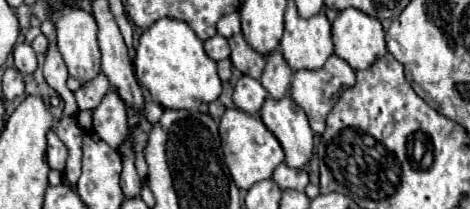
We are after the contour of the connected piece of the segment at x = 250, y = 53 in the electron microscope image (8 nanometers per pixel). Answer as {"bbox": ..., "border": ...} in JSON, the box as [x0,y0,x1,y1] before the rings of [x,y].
{"bbox":[228,34,266,78],"border":[[[242,34],[232,36],[228,42],[230,42],[230,50],[232,50],[232,54],[230,54],[232,64],[234,64],[242,74],[252,76],[252,78],[260,78],[260,74],[262,74],[262,70],[264,70],[264,64],[266,64],[264,56],[262,56],[260,52],[256,52],[256,50],[244,40]]]}

